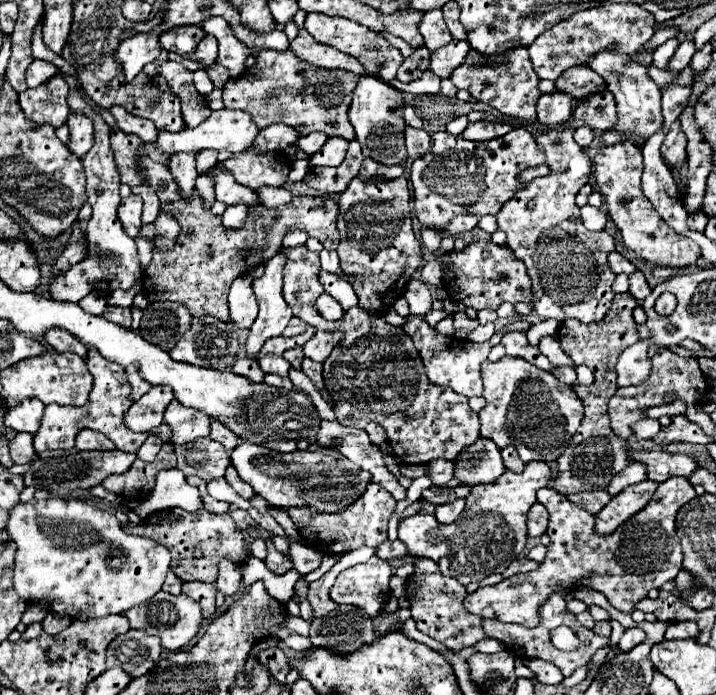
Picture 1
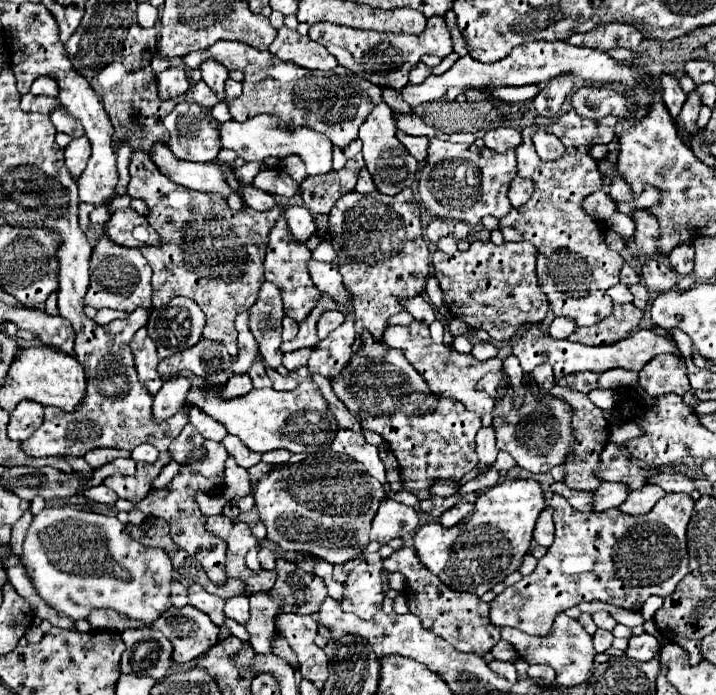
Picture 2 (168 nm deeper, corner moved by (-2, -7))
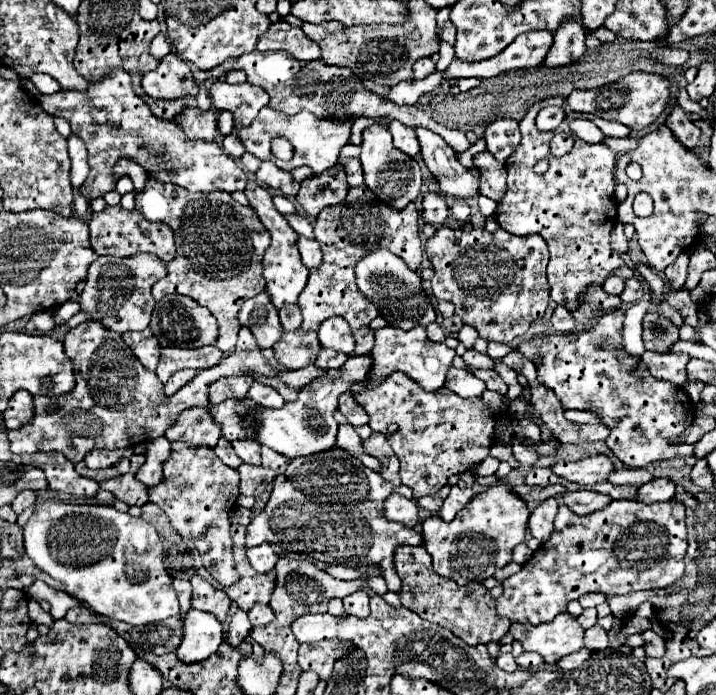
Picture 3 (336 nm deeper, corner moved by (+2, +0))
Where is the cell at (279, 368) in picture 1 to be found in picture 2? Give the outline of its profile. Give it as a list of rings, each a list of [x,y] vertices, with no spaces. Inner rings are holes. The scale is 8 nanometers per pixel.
[[[263,282],[259,288],[257,302],[251,306],[249,312],[251,312],[249,328],[259,344],[259,352],[265,364],[277,370],[283,358],[279,346],[281,346],[281,320],[285,316],[279,288],[271,282]]]

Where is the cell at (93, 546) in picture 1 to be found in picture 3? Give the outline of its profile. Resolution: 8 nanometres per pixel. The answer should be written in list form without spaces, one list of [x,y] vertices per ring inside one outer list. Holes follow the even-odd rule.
[[[45,501],[37,505],[23,531],[25,551],[33,559],[33,563],[53,579],[63,581],[67,585],[67,593],[85,601],[95,613],[129,623],[133,627],[179,615],[177,593],[163,565],[163,543],[155,527],[141,517],[119,513],[111,505],[69,505]]]

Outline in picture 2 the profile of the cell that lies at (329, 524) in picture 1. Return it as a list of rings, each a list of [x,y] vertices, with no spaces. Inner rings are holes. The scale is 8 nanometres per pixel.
[[[385,498],[381,500],[379,510],[371,522],[369,538],[379,544],[387,544],[393,538],[401,538],[409,532],[415,532],[417,526],[419,526],[419,518],[415,508]]]

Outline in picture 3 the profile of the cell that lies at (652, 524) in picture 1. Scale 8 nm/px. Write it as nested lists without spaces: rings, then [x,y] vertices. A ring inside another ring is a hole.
[[[561,495],[555,497],[559,501],[559,513],[557,513],[557,519],[555,519],[555,531],[551,535],[551,539],[547,543],[543,543],[535,553],[533,557],[521,567],[519,573],[511,575],[509,579],[503,581],[503,595],[497,599],[497,613],[501,617],[509,617],[511,621],[515,623],[529,623],[529,625],[541,625],[541,623],[549,623],[553,621],[559,613],[565,613],[567,611],[567,603],[569,601],[575,601],[579,599],[581,595],[585,593],[605,593],[605,595],[627,595],[631,591],[639,591],[639,589],[659,589],[659,587],[667,587],[671,583],[675,583],[683,571],[685,571],[685,563],[683,563],[683,557],[685,557],[685,551],[687,551],[687,529],[685,529],[685,509],[683,509],[683,503],[677,503],[675,499],[671,501],[663,501],[663,503],[639,503],[639,501],[631,501],[631,499],[623,499],[623,501],[611,501],[605,509],[601,509],[599,513],[591,513],[587,517],[575,517],[575,513],[571,513],[565,505],[563,505],[563,499]]]

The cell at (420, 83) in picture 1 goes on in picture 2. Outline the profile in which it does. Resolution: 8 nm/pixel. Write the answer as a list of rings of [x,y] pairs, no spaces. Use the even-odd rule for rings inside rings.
[[[281,28],[277,32],[275,42],[271,44],[271,54],[275,54],[283,62],[293,62],[307,70],[333,70],[337,68],[337,60],[315,40],[309,36],[301,36],[297,30]]]

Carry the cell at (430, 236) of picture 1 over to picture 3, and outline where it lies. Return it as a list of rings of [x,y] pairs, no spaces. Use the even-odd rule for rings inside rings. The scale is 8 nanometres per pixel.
[[[427,191],[423,195],[423,219],[425,219],[425,223],[443,225],[447,217],[449,217],[449,207],[447,207],[445,197],[437,191]]]

